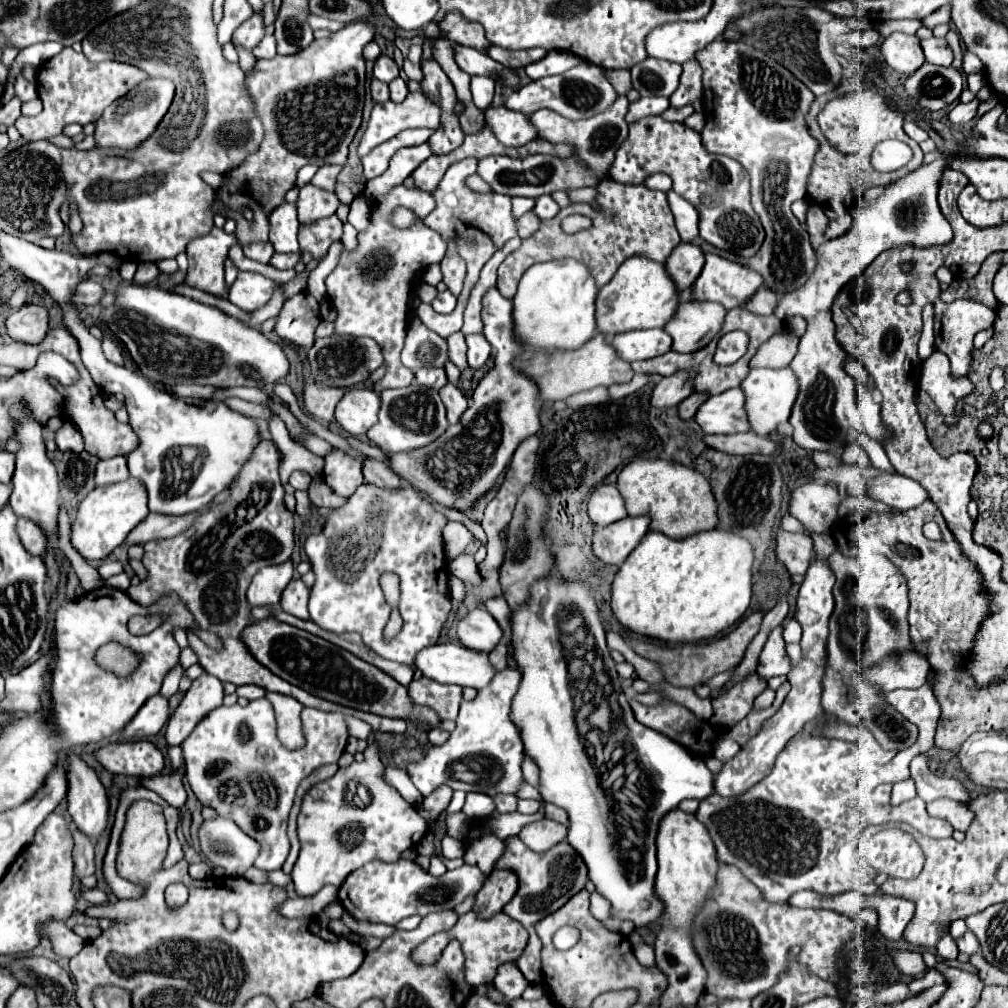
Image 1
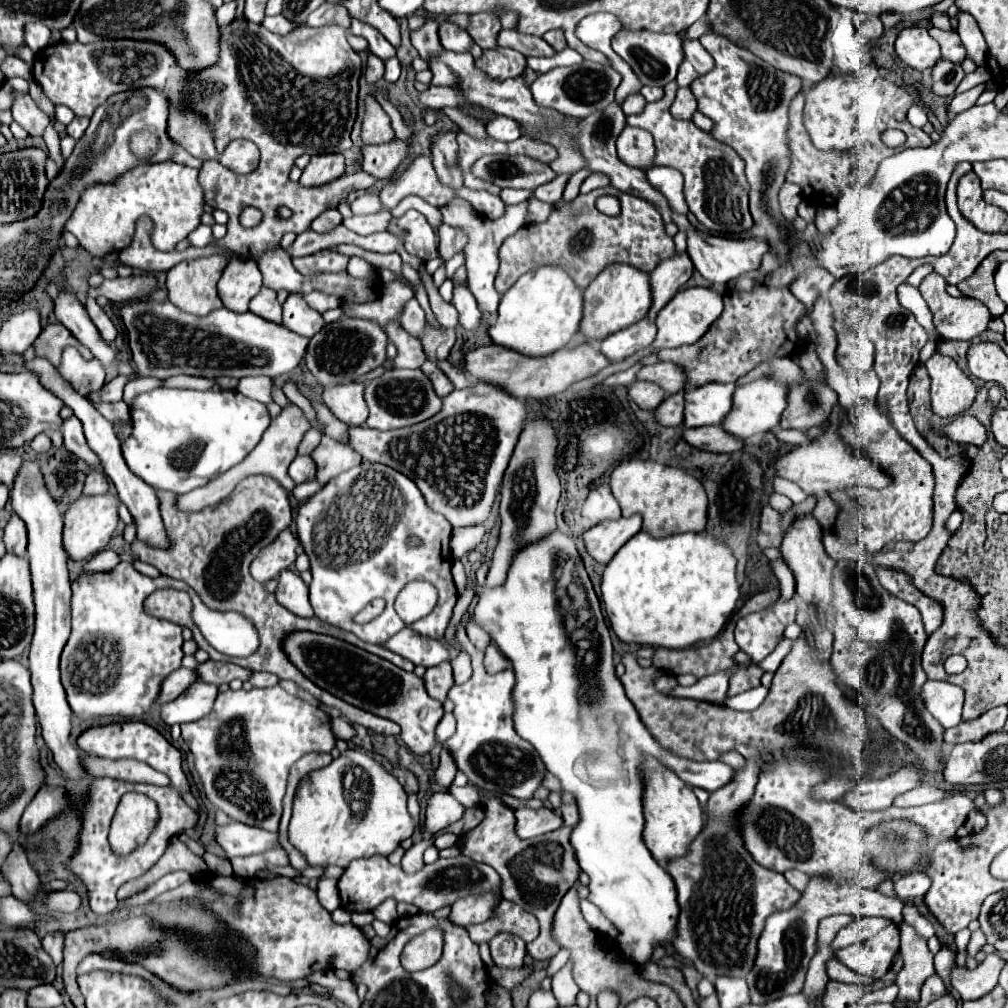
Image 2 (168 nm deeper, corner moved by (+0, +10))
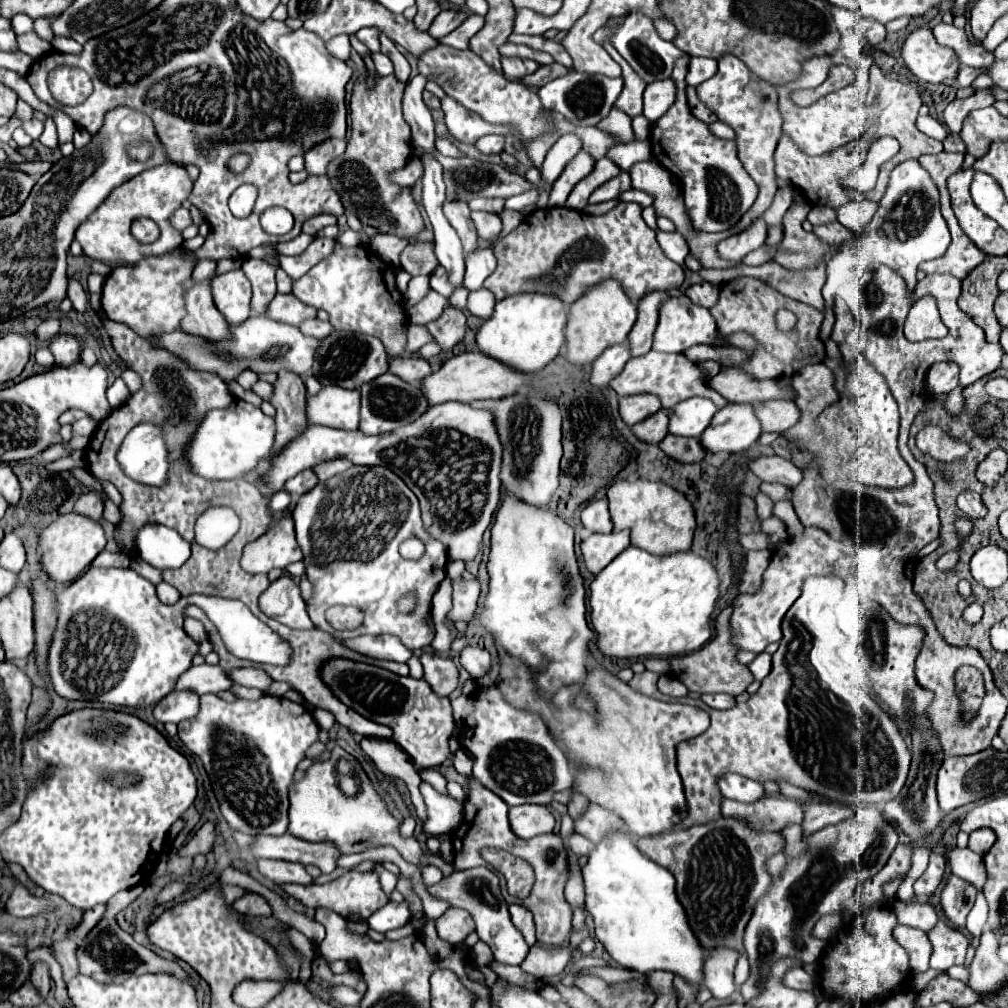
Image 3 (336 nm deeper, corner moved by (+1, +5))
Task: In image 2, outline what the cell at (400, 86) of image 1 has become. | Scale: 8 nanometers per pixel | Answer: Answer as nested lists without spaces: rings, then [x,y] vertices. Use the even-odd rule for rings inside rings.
[[[389,58],[385,62],[385,80],[387,82],[397,82],[401,76],[401,64],[397,58]]]

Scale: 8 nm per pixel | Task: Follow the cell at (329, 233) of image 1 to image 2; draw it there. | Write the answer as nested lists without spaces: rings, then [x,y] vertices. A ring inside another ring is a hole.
[[[235,20],[229,28],[221,30],[221,62],[213,68],[203,70],[201,74],[195,74],[195,76],[187,76],[181,68],[177,68],[173,56],[165,48],[151,44],[151,42],[135,42],[135,40],[101,40],[101,42],[93,42],[93,44],[57,42],[57,44],[51,44],[51,46],[43,48],[41,52],[37,52],[35,62],[33,62],[35,82],[37,84],[41,82],[43,92],[47,94],[47,98],[53,104],[69,106],[77,116],[89,118],[93,114],[93,110],[99,104],[103,104],[111,94],[117,94],[123,90],[135,90],[135,88],[145,88],[145,86],[153,88],[155,86],[167,94],[169,102],[173,100],[179,106],[195,108],[197,112],[201,112],[209,120],[209,124],[213,124],[215,146],[217,146],[219,154],[223,154],[227,144],[237,138],[247,138],[247,140],[255,142],[257,148],[261,150],[261,162],[255,168],[255,172],[249,172],[249,174],[235,174],[233,170],[225,168],[219,160],[207,160],[203,164],[203,170],[199,170],[199,182],[205,188],[205,202],[209,206],[225,210],[229,214],[227,236],[219,240],[217,248],[215,246],[188,247],[183,252],[177,252],[176,249],[171,252],[155,250],[150,238],[153,222],[149,217],[142,216],[137,221],[135,240],[131,242],[129,248],[119,252],[119,262],[131,268],[145,270],[145,272],[163,272],[163,270],[167,272],[183,260],[221,254],[227,248],[233,250],[235,254],[239,254],[241,258],[255,260],[265,248],[275,246],[285,232],[301,234],[301,232],[309,230],[311,222],[319,214],[323,214],[329,208],[337,208],[339,202],[343,202],[351,190],[371,188],[377,182],[377,178],[363,170],[354,174],[345,173],[343,178],[339,178],[323,188],[301,188],[299,184],[295,184],[287,178],[297,156],[343,152],[351,146],[349,134],[351,134],[351,128],[353,128],[355,116],[357,116],[361,58],[353,48],[349,48],[347,36],[349,36],[349,30],[335,26],[335,24],[321,26],[321,28],[303,26],[303,28],[297,28],[295,32],[289,32],[287,36],[277,36],[277,34],[267,32],[263,26],[255,26],[247,20],[245,22]],[[245,206],[255,206],[263,212],[263,220],[257,228],[247,230],[239,224],[239,214]],[[281,206],[287,206],[293,212],[293,216],[281,218],[279,216]]]

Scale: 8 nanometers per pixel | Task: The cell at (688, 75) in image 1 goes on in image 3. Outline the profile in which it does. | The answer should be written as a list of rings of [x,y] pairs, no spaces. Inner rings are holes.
[[[692,57],[690,67],[688,67],[688,75],[686,75],[686,83],[696,87],[702,81],[710,79],[718,69],[716,59],[706,59],[706,57]]]

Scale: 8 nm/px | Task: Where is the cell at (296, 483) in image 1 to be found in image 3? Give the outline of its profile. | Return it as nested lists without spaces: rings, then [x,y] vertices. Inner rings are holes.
[[[308,469],[308,471],[302,471],[302,473],[298,473],[296,477],[288,479],[284,489],[286,489],[288,493],[292,493],[292,495],[304,495],[304,493],[308,493],[316,483],[318,483],[316,473]]]

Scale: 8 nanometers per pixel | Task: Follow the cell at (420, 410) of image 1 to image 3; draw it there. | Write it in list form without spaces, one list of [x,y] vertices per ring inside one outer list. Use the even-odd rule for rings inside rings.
[[[384,373],[384,375],[376,377],[374,381],[370,381],[368,385],[362,385],[360,393],[362,393],[362,405],[360,405],[358,429],[364,435],[380,435],[380,433],[394,431],[402,425],[416,421],[428,409],[428,401],[426,401],[424,393],[420,391],[420,387],[414,387],[414,385],[402,381],[400,377],[394,377],[392,373]]]

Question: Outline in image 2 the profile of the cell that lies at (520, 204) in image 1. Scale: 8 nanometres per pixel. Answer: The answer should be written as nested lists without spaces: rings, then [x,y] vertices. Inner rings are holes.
[[[515,188],[501,190],[501,198],[505,204],[521,204],[521,202],[529,200],[531,196],[533,196],[533,192],[529,192],[529,190],[515,190]]]

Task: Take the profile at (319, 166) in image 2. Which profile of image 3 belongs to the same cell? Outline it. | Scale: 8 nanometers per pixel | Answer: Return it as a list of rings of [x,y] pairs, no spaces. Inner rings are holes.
[[[328,139],[320,145],[314,145],[312,149],[308,149],[308,153],[304,153],[306,171],[310,175],[324,175],[328,163],[340,153],[344,153],[344,149],[346,149],[346,139]]]

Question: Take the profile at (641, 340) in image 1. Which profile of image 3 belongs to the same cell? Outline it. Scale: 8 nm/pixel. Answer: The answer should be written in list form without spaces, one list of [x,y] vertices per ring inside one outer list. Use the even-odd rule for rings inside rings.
[[[620,343],[620,345],[606,349],[592,365],[594,369],[592,369],[592,375],[590,375],[590,383],[594,387],[600,387],[600,389],[608,387],[612,377],[618,377],[620,369],[624,369],[628,359],[630,359],[628,343]]]

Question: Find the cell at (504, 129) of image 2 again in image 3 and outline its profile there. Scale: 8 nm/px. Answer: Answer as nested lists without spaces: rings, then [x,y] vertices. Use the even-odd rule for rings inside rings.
[[[484,135],[482,139],[476,141],[476,147],[484,155],[502,153],[502,149],[504,149],[504,137],[502,135]]]

